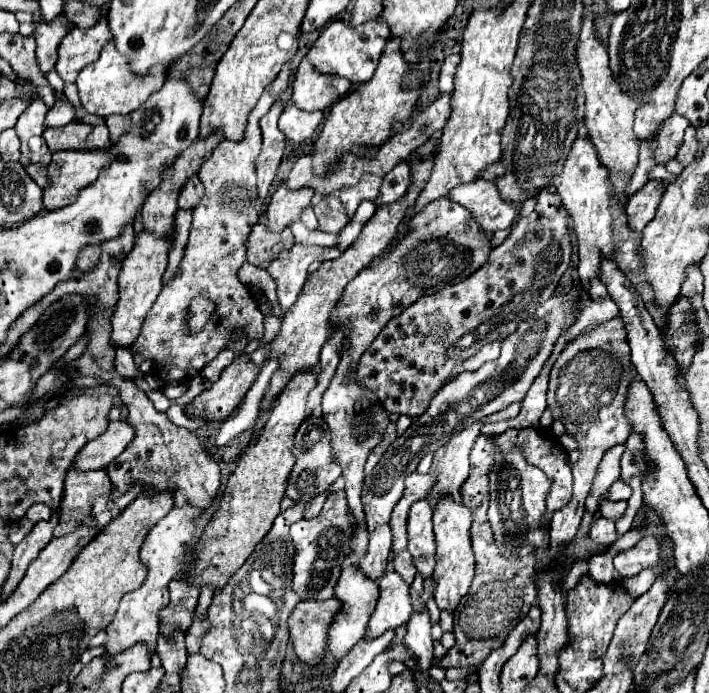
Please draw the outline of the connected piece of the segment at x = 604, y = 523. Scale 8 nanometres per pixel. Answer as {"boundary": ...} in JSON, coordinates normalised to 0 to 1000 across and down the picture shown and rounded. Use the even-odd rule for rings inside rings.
{"boundary":[[[841,746],[832,760],[832,775],[841,784],[866,784],[872,778],[872,772],[866,766],[866,752],[852,749],[852,746]]]}

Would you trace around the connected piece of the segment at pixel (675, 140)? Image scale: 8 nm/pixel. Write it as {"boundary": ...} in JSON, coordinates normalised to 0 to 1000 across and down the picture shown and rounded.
{"boundary":[[[956,163],[939,172],[939,177],[931,183],[931,192],[927,196],[927,214],[922,218],[927,237],[939,238],[955,224],[968,183],[970,183],[970,172]]]}

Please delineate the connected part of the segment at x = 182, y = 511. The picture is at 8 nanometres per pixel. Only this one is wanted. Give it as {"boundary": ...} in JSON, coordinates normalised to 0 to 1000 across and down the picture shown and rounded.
{"boundary":[[[260,729],[254,734],[245,732],[228,752],[223,752],[212,763],[212,769],[200,786],[200,795],[197,795],[197,807],[209,818],[209,830],[197,850],[178,856],[172,861],[169,879],[150,908],[150,916],[152,916],[152,922],[147,928],[147,937],[152,945],[152,948],[147,948],[150,962],[161,962],[161,954],[155,948],[183,937],[192,928],[203,928],[214,939],[220,937],[220,919],[226,916],[223,913],[223,882],[237,870],[237,841],[245,833],[254,833],[265,821],[265,815],[274,804],[274,786],[276,786],[279,769],[282,769],[279,766],[282,749],[285,749],[285,740],[279,734]]]}

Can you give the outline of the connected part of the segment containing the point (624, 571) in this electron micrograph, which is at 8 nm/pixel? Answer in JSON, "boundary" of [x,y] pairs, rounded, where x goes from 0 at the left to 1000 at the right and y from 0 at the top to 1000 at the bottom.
{"boundary":[[[908,775],[891,792],[877,795],[866,804],[866,818],[874,833],[891,833],[911,818],[922,818],[931,807],[934,784],[922,775]]]}

